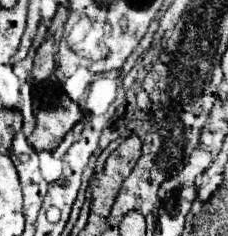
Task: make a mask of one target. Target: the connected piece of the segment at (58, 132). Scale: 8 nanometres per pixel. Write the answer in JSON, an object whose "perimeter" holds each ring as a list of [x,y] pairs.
{"perimeter":[[[70,100],[67,107],[40,109],[36,115],[36,126],[30,135],[30,145],[36,151],[54,151],[64,135],[82,119],[77,103]]]}

